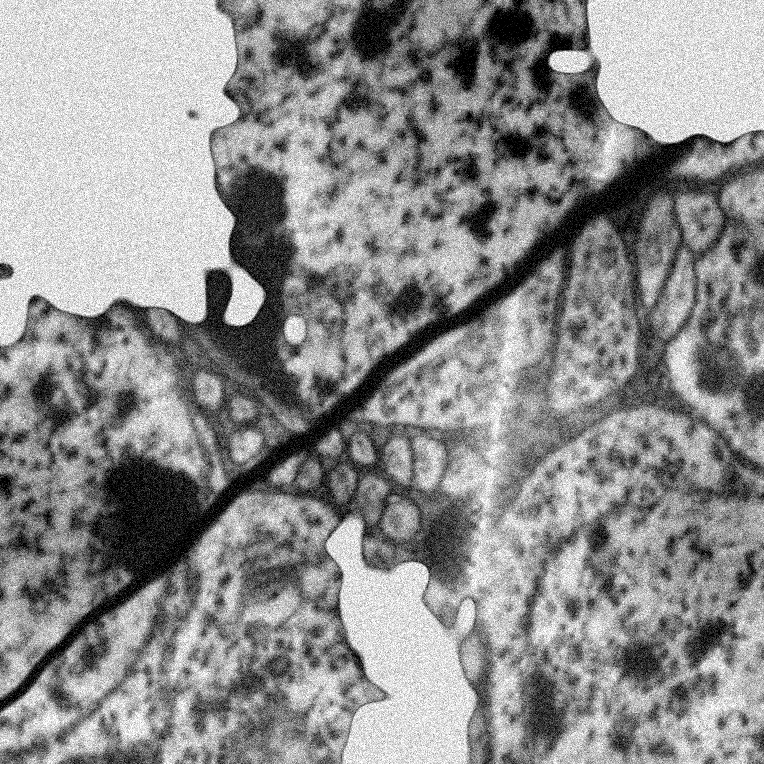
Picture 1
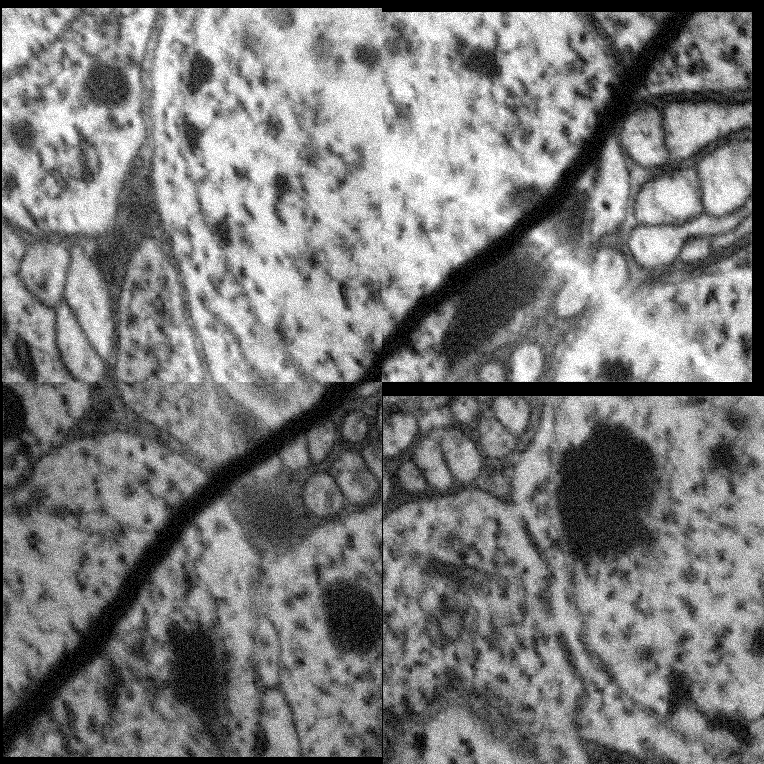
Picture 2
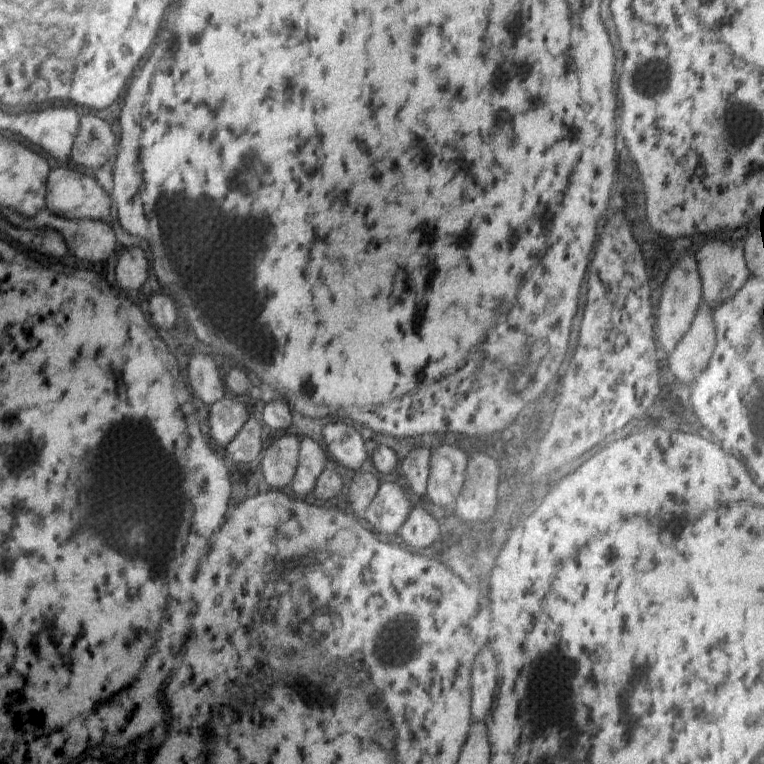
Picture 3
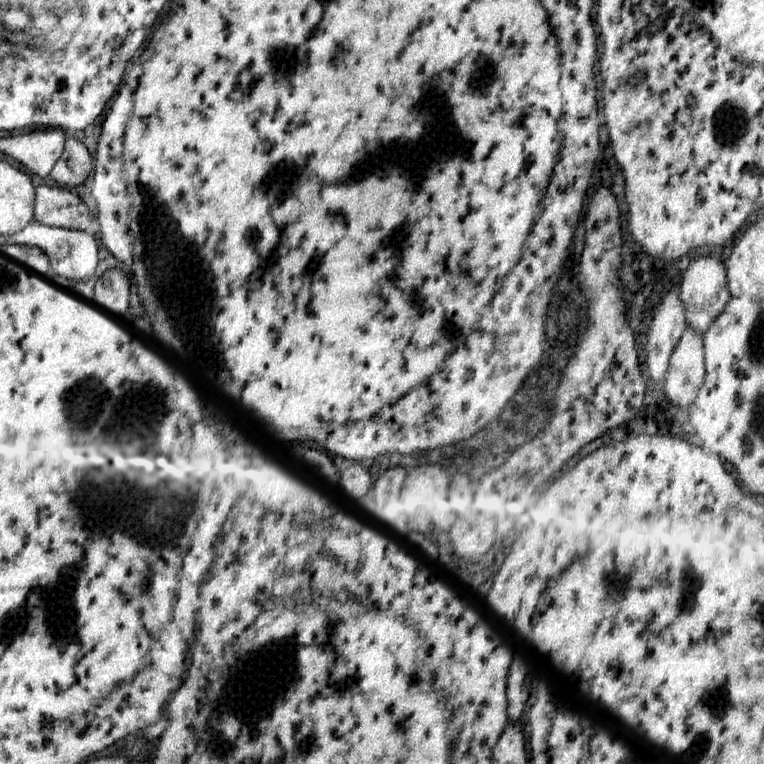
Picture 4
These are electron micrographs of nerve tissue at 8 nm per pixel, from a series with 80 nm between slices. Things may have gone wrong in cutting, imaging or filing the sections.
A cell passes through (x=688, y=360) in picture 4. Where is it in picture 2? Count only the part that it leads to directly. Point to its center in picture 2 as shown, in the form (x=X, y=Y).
(x=80, y=359)

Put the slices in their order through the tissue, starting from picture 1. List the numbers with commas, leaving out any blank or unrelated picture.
1, 2, 3, 4

